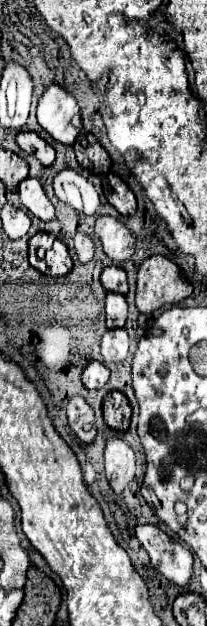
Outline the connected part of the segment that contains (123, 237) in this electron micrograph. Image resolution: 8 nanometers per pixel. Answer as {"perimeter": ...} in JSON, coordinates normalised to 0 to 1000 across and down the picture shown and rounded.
{"perimeter":[[[478,345],[469,355],[459,355],[459,374],[488,383],[498,403],[536,415],[594,419],[594,415],[623,415],[643,409],[643,403],[652,403],[652,377],[565,348]]]}

